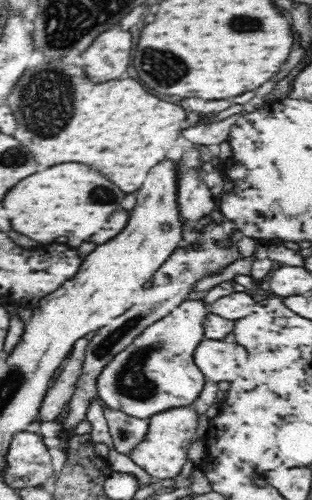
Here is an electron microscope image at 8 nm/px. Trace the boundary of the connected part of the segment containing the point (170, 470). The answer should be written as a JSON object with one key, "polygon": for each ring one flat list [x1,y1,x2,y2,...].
{"polygon":[[173,408,148,419,148,431,145,438,131,452,130,457,139,468,151,477,151,480,173,479,177,477,186,462,187,450,193,436,204,430,204,423,199,421,198,413,192,408]]}

